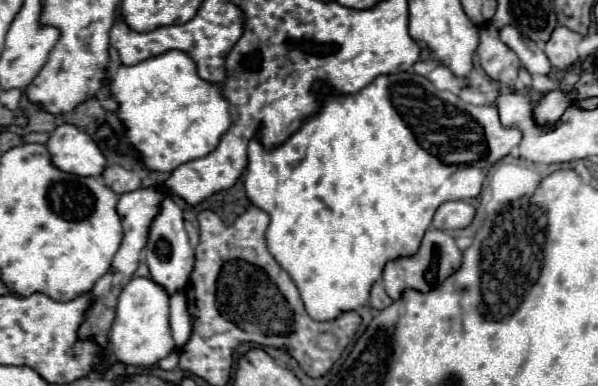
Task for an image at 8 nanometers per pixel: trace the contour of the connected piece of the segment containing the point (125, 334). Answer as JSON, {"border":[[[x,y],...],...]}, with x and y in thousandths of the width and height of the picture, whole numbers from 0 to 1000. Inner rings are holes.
{"border":[[[224,718],[201,759],[194,826],[184,852],[181,894],[191,930],[224,951],[251,951],[261,946],[278,920],[284,920],[291,909],[291,878],[284,863],[281,821],[284,821],[281,759],[254,723]]]}

